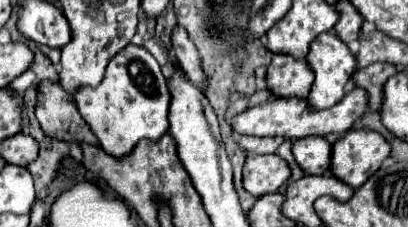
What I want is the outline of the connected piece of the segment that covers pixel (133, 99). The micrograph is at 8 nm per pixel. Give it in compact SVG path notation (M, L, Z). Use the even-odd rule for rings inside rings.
M136 44L122 48L106 66L104 80L96 88L78 88L74 102L96 134L104 152L120 158L132 152L138 140L158 140L168 132L170 90L154 56Z

